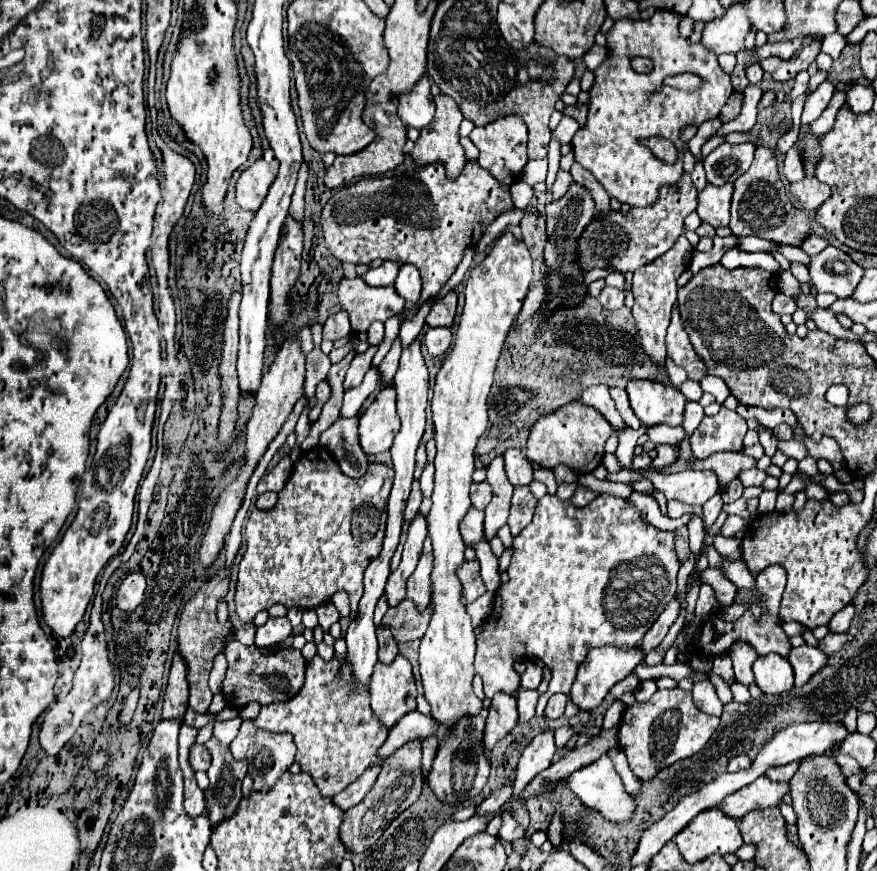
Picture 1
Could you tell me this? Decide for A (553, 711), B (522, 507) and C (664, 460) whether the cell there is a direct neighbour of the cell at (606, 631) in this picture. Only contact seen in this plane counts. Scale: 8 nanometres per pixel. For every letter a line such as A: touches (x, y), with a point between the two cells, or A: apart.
A: touches (550, 697)
B: touches (531, 519)
C: apart

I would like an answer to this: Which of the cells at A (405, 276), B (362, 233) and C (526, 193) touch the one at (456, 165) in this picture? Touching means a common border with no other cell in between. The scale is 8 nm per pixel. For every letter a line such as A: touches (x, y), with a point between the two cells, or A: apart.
A: apart
B: touches (444, 169)
C: apart

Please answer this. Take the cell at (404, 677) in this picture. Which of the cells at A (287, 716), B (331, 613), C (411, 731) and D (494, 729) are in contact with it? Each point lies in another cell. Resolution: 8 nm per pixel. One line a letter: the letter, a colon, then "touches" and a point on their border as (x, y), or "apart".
A: touches (373, 711)
B: apart
C: touches (402, 717)
D: apart

